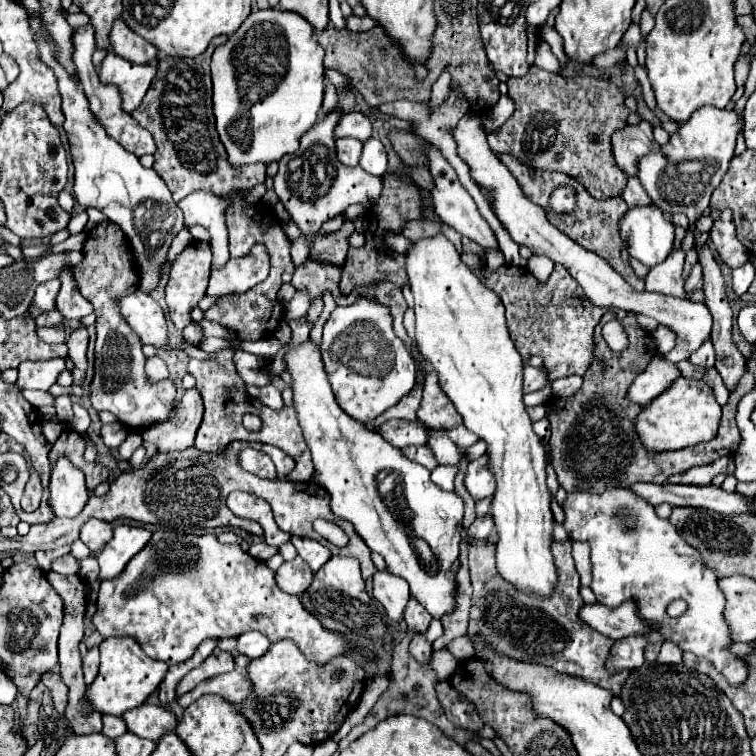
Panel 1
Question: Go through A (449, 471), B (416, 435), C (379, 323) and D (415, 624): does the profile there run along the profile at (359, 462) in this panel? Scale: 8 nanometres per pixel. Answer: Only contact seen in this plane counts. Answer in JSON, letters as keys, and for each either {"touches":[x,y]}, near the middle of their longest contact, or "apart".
{"A":{"touches":[434,482]},"B":{"touches":[387,441]},"C":{"touches":[334,393]},"D":{"touches":[426,610]}}

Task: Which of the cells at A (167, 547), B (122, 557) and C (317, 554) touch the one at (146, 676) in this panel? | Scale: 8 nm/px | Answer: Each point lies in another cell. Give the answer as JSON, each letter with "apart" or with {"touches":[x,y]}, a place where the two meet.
{"A":{"touches":[140,647]},"B":"apart","C":"apart"}

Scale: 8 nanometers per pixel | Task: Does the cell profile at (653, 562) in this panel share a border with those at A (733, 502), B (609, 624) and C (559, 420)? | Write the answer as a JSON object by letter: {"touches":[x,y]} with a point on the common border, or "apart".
{"A":{"touches":[640,498]},"B":{"touches":[635,611]},"C":{"touches":[596,493]}}

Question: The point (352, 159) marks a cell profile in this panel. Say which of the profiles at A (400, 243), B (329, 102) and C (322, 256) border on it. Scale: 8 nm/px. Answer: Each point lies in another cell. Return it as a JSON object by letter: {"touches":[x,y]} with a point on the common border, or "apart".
{"A":"apart","B":"apart","C":"apart"}

